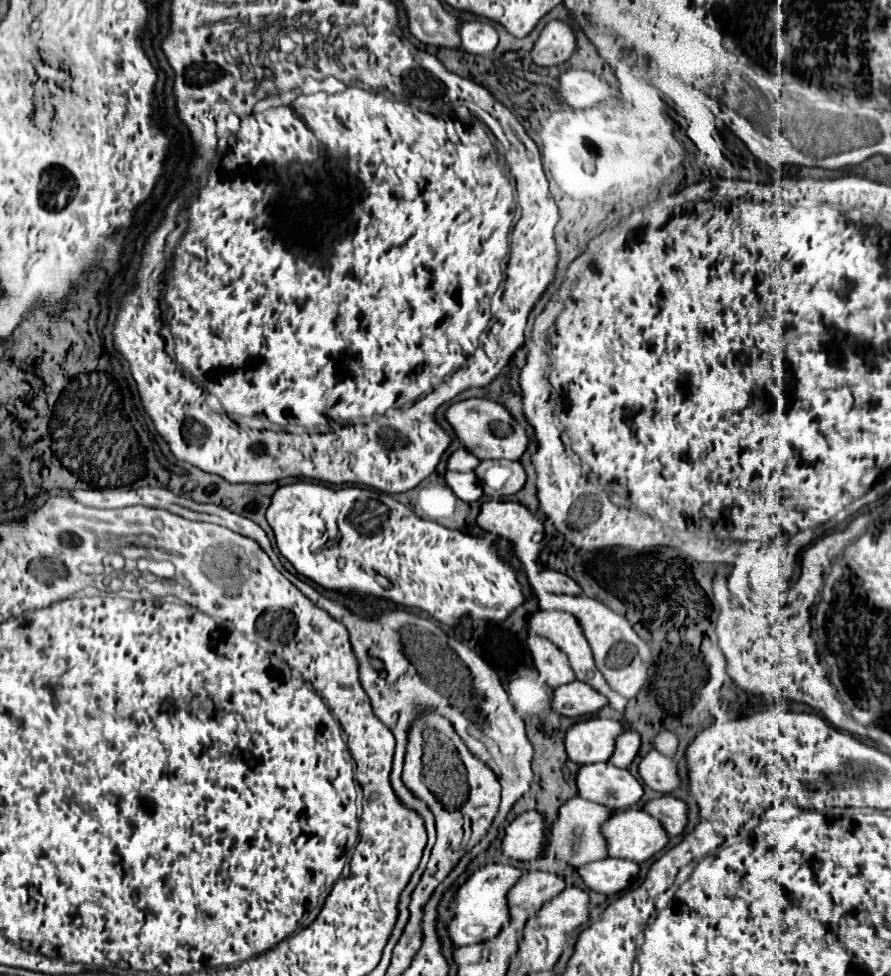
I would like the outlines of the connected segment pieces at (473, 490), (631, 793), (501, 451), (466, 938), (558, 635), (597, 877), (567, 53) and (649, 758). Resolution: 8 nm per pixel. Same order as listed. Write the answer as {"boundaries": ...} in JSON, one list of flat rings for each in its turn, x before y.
{"boundaries":[[[447,472,445,482,463,502,477,502,483,498,483,488,473,472]],[[609,762,585,764,577,774,579,796,605,804,611,810,625,810,635,806,643,798,643,786,639,780,623,768]],[[471,398,463,402,455,402,445,412,447,422,453,426,455,434,463,440,465,448,473,452,477,458,503,458,503,460,521,460,529,446,529,436,525,428,509,414,509,410,487,398]],[[489,864,477,870,457,892,455,906,453,906,453,922,449,924,449,934,455,946,467,946,485,942,495,938,505,922,509,922,507,914,507,894,519,882,525,872,513,864]],[[559,610,535,612,535,614,531,616,531,620,529,620,529,632,553,640,553,644,557,644,557,646,569,656,569,662,573,664,573,672,577,672,577,680,587,682,587,684,591,684,595,690,599,690,601,694,605,694,605,696,609,698,611,708,615,708,615,710,619,710,619,712,623,712,623,710,627,708,627,702,629,702,629,700,627,700,625,696,621,696,619,692,615,692,615,690,607,684,607,680,603,678,603,674,597,670,595,660,593,660,591,646,589,646,585,634,583,634,583,628,581,628,581,624,579,624,579,620,577,620,575,616,571,616,569,612,559,612]],[[605,858,579,868,583,882,605,896,615,896,629,888,633,878,639,874,639,864,621,858]],[[553,20,543,28,531,56,533,62,539,66,555,66,567,62,575,50,577,36,571,24,563,20]],[[651,750,643,758,643,762,639,766,639,774,649,788,663,792,663,794,671,794,673,790,677,790,681,786,681,778,677,774,675,760,657,750]]]}

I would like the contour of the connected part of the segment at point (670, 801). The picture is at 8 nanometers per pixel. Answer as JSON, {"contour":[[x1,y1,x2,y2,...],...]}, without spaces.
{"contour":[[673,796,655,798,649,804,645,804,643,810,651,816,657,816,657,820,661,820,663,828,669,832,669,836,681,834,689,822,689,804]]}

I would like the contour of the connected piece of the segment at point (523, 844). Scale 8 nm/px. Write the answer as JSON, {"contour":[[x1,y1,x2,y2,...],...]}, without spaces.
{"contour":[[529,810,517,816,505,830,505,838,501,844,503,854,513,860,535,860,547,844,545,834,545,814,537,810]]}

